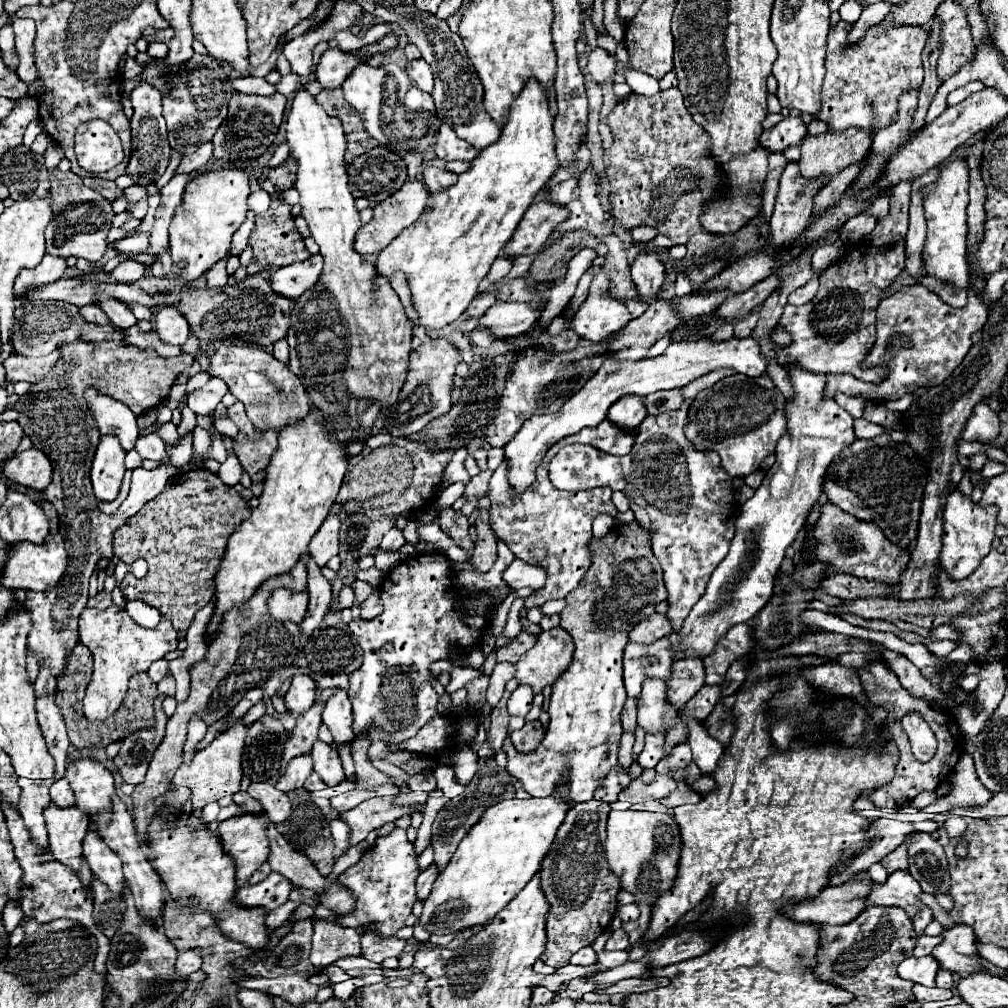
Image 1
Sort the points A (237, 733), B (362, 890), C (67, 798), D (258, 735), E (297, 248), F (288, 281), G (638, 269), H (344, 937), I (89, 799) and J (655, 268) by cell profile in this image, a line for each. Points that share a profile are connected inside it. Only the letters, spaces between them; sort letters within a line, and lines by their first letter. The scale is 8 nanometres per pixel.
A
B
C
D
E
F
G J
H
I

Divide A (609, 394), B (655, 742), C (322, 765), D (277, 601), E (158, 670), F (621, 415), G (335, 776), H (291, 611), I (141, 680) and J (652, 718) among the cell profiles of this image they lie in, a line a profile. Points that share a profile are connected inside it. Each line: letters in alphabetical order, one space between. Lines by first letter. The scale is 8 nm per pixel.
A
B
C G
D H
E
F
I
J

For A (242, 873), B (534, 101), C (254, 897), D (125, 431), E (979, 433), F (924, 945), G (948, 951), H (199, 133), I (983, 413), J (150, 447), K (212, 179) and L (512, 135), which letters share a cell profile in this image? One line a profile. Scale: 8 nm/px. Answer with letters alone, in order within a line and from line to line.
A
B L
C
D
E I
F
G
H
J
K

